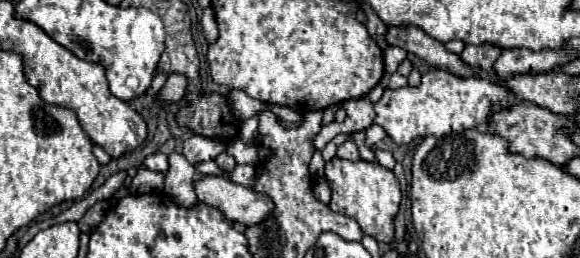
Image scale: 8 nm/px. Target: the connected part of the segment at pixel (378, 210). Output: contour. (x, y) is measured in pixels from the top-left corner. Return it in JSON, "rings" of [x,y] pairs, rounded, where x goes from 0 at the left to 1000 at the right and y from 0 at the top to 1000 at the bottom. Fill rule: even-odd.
{"rings":[[[576,605],[562,628],[562,698],[572,736],[572,775],[566,798],[576,822],[614,845],[628,907],[648,922],[652,938],[679,930],[679,837],[690,798],[690,721],[676,659],[666,659],[645,628],[603,628]]]}

